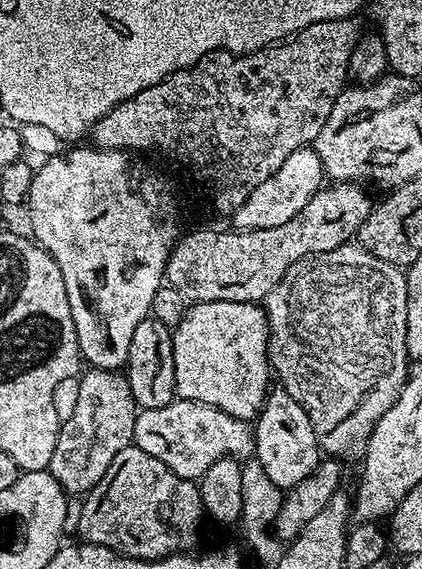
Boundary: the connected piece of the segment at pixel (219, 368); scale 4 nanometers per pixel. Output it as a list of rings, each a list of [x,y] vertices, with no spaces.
[[[193,303],[172,332],[174,381],[179,398],[222,409],[236,419],[255,420],[270,390],[268,313],[259,303]]]

